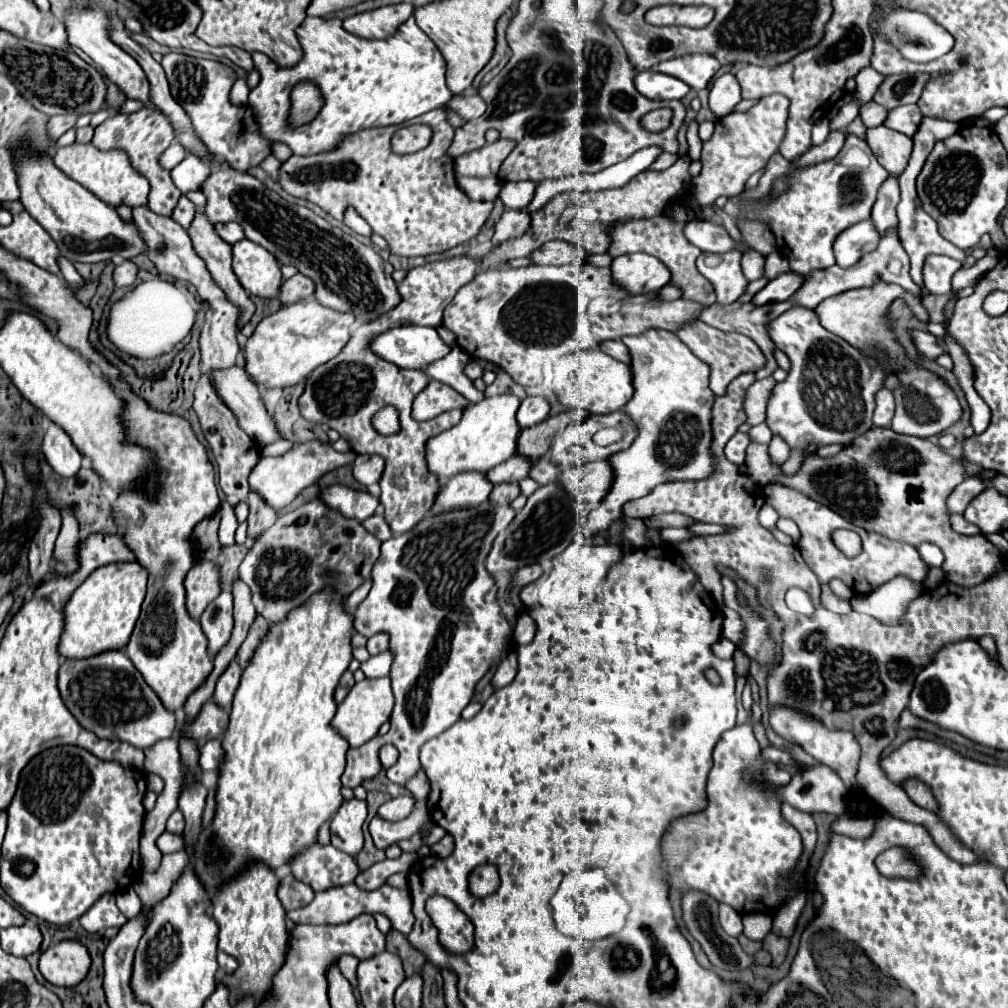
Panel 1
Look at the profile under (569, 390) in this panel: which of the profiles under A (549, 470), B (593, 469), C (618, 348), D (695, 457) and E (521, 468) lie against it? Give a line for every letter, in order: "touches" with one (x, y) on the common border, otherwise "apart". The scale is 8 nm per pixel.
A: apart
B: apart
C: touches (612, 357)
D: touches (632, 386)
E: apart

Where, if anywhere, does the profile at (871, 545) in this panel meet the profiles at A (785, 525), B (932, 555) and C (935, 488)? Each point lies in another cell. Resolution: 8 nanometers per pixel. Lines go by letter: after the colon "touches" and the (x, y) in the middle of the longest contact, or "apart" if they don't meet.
A: touches (796, 526)
B: touches (921, 558)
C: touches (844, 517)

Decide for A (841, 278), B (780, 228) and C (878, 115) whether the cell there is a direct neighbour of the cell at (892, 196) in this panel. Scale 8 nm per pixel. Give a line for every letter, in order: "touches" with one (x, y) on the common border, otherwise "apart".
A: touches (888, 228)
B: touches (876, 195)
C: apart

